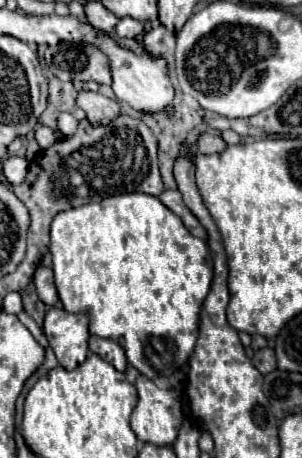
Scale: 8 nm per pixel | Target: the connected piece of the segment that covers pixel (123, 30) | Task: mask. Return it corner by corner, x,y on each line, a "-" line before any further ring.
120,18
114,32
118,38
138,38
144,32
144,24
134,18

